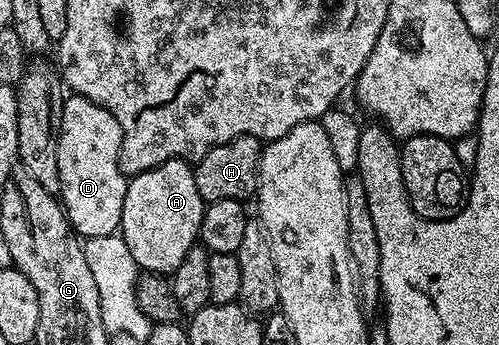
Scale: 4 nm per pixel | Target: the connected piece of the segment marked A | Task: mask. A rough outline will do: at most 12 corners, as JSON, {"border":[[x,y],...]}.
{"border":[[190,162],[128,178],[119,236],[138,270],[171,275],[207,202]]}

